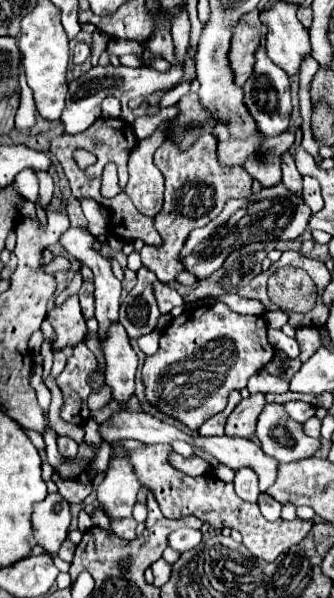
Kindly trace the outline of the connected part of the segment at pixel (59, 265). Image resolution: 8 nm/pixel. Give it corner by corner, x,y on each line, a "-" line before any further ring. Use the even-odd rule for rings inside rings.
58,256
51,263
44,265
42,270
46,273
55,273
57,271
67,271
70,268
70,261
68,258

